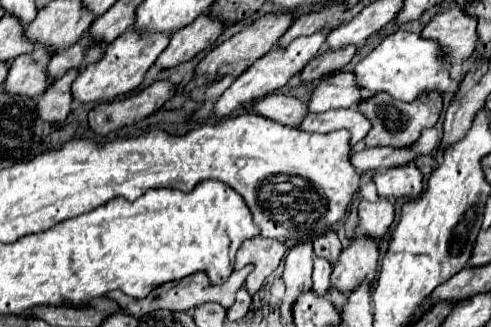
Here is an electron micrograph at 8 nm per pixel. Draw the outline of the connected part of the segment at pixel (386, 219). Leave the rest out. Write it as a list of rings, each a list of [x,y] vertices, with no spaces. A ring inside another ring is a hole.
[[[378,198],[376,202],[362,200],[358,206],[358,216],[360,232],[378,240],[388,232],[394,220],[394,204],[388,198]]]

